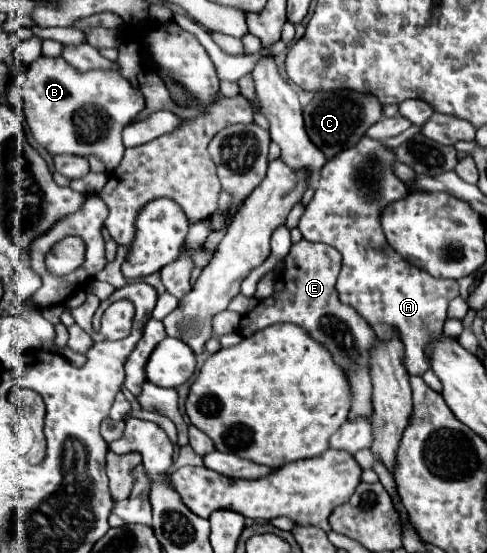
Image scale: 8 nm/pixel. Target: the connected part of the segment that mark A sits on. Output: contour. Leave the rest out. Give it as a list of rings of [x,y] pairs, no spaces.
[[[363,137],[355,147],[337,153],[337,157],[329,159],[323,165],[319,185],[299,221],[299,229],[307,241],[327,243],[343,255],[343,269],[337,279],[339,299],[351,305],[373,327],[373,331],[381,339],[391,337],[391,329],[397,327],[401,341],[405,343],[405,367],[411,375],[421,377],[425,371],[429,371],[429,361],[423,353],[423,347],[431,341],[431,337],[437,337],[443,331],[443,325],[447,321],[449,301],[459,295],[459,287],[457,287],[457,281],[453,279],[435,279],[423,269],[409,265],[385,241],[385,233],[381,229],[383,209],[389,207],[393,201],[405,199],[409,195],[409,189],[405,189],[405,183],[393,173],[395,163],[397,163],[395,151],[381,141],[373,141],[371,137]]]

